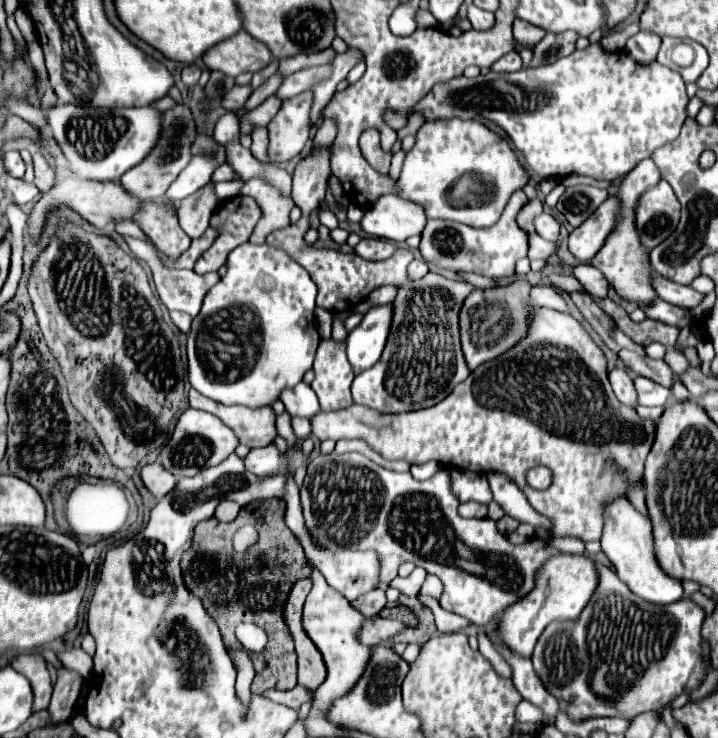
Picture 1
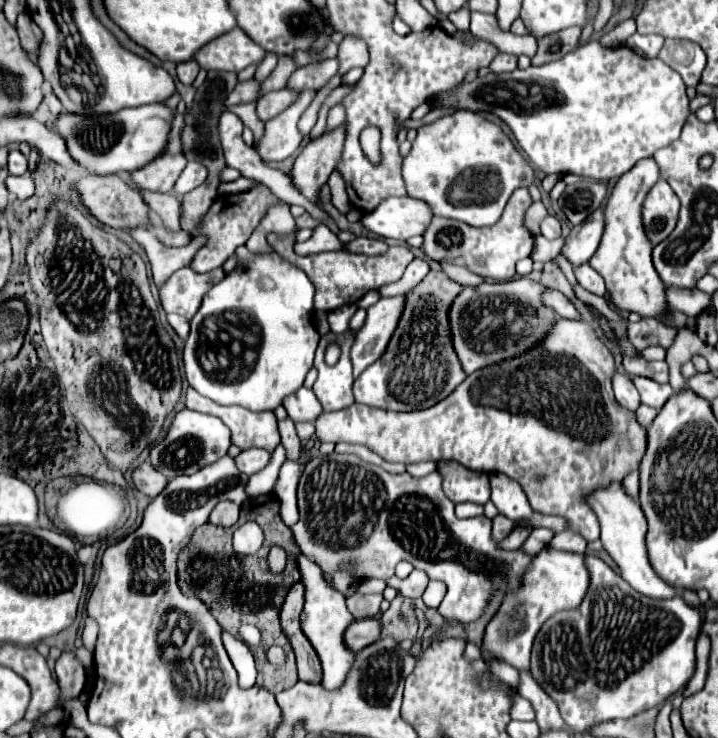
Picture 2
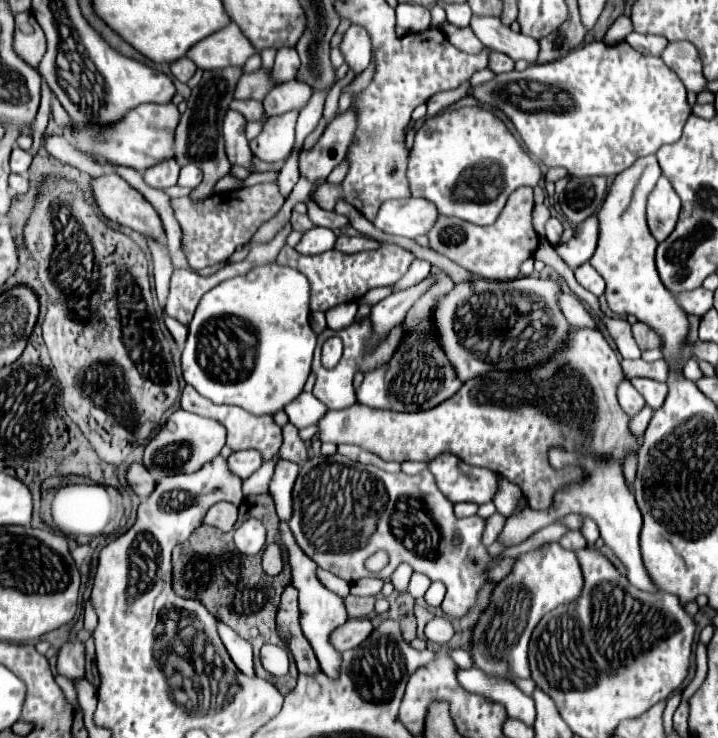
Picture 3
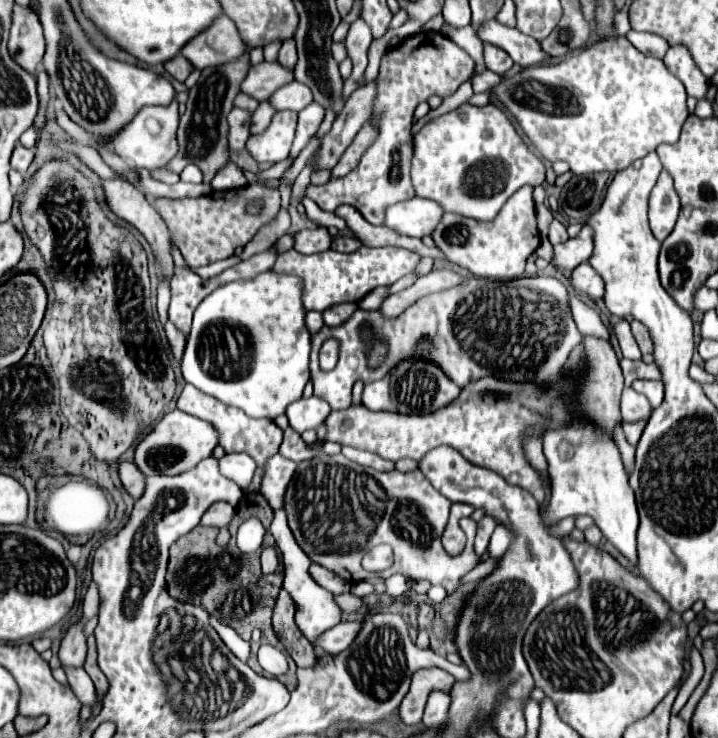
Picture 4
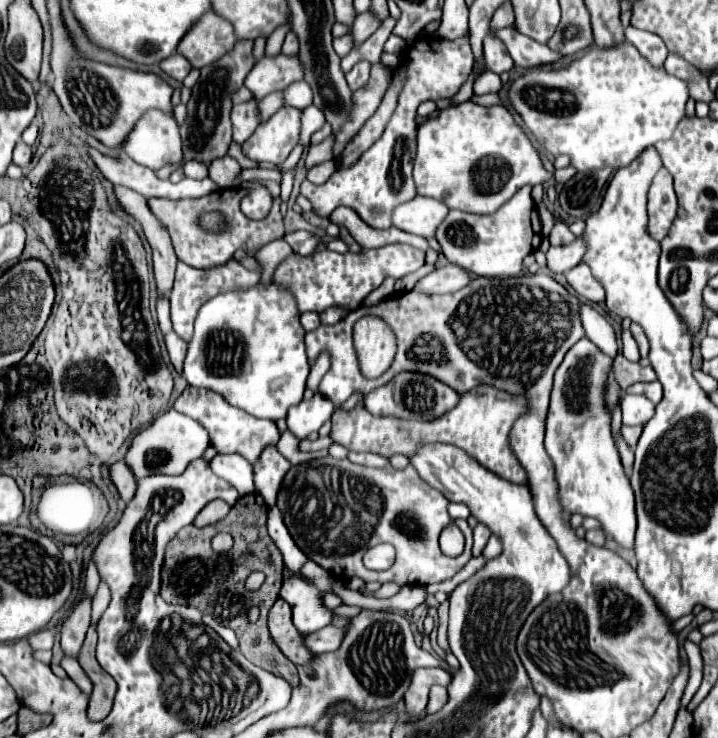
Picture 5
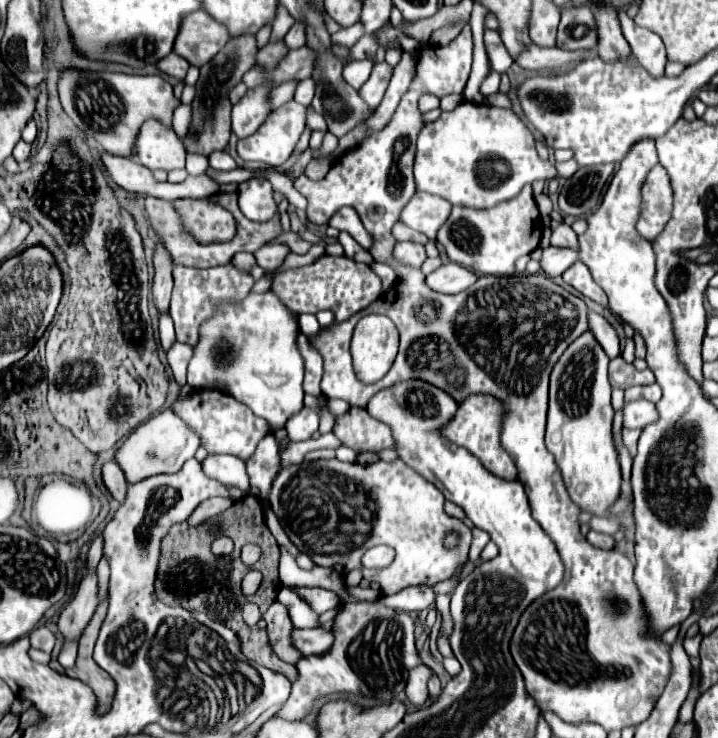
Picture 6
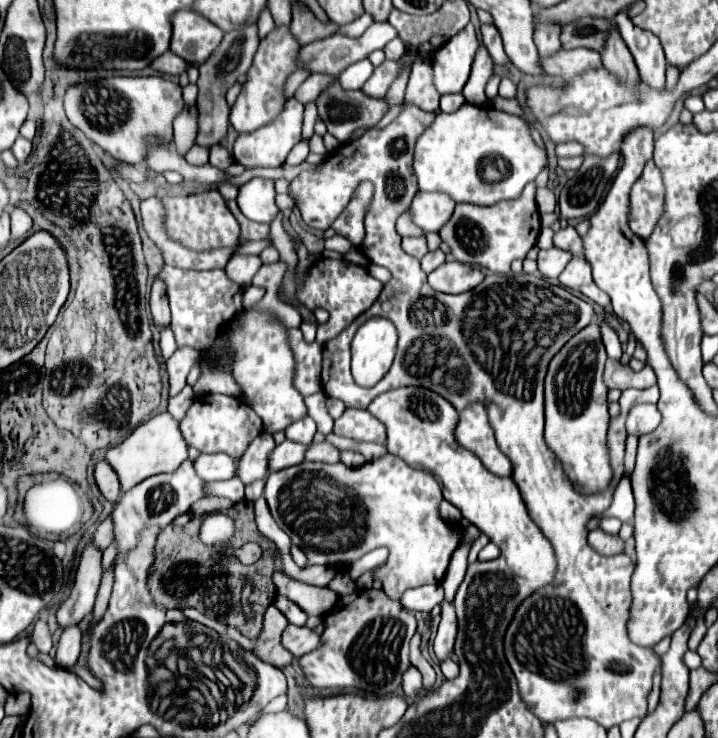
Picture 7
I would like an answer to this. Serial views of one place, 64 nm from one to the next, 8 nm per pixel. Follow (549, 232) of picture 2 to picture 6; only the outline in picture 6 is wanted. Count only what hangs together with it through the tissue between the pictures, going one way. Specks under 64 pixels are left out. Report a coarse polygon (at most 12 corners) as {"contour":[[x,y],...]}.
{"contour":[[560,222],[552,232],[552,246],[576,248],[578,236]]}

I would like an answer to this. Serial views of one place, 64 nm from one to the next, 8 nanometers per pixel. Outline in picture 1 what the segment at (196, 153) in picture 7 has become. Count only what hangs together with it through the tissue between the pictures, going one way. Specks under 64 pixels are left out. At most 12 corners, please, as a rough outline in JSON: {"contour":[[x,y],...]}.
{"contour":[[224,148],[216,160],[194,156],[180,172],[166,198],[180,202],[184,196],[210,182],[212,172],[224,162]]}

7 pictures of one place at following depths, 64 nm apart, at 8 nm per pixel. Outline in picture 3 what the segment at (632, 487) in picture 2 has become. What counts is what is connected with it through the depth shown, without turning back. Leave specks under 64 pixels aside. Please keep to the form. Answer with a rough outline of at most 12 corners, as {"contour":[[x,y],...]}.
{"contour":[[636,452],[624,456],[624,478],[632,486],[636,476]]}

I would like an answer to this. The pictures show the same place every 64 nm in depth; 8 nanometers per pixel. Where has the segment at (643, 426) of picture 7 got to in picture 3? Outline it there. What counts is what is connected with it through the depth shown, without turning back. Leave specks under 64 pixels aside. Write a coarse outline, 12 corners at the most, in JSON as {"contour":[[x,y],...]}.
{"contour":[[628,380],[618,388],[618,402],[630,418],[646,406]]}

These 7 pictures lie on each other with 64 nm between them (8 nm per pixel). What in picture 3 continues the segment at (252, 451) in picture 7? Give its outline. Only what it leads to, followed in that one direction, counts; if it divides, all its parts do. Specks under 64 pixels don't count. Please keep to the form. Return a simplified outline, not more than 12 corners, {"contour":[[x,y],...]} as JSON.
{"contour":[[278,460],[268,494],[282,520],[292,516],[300,466]]}

